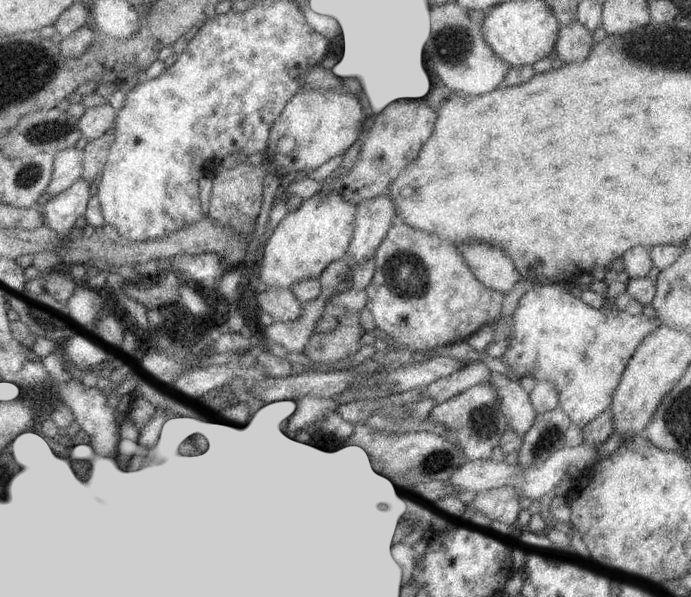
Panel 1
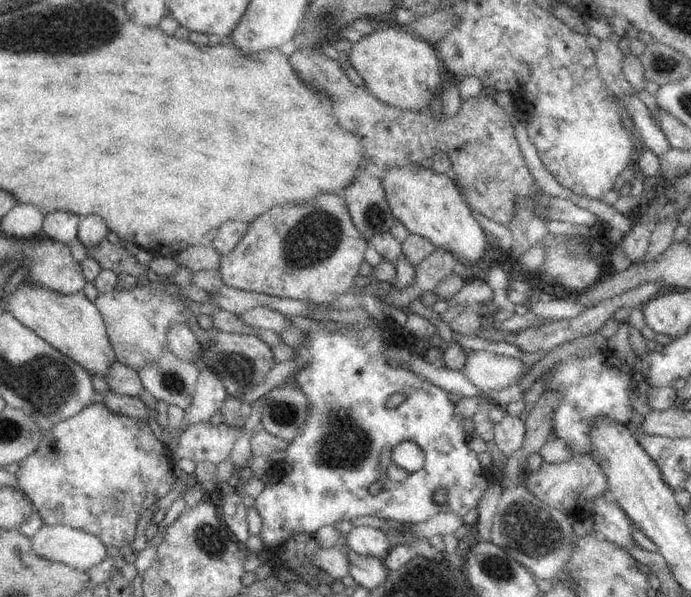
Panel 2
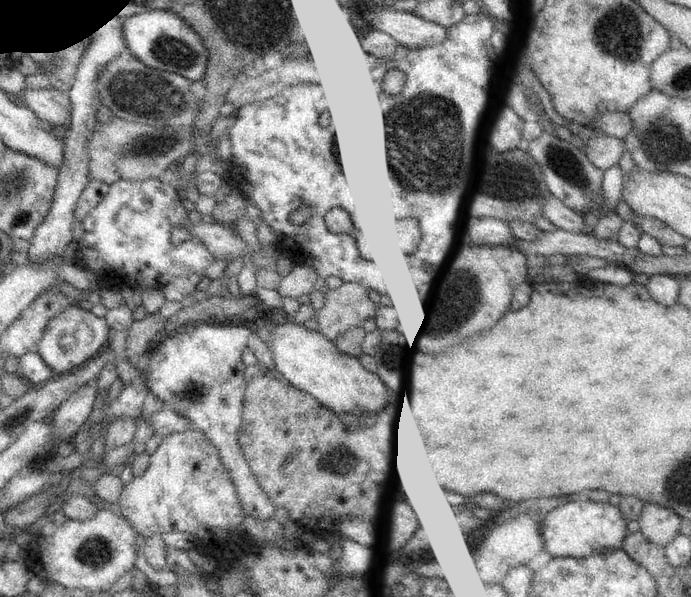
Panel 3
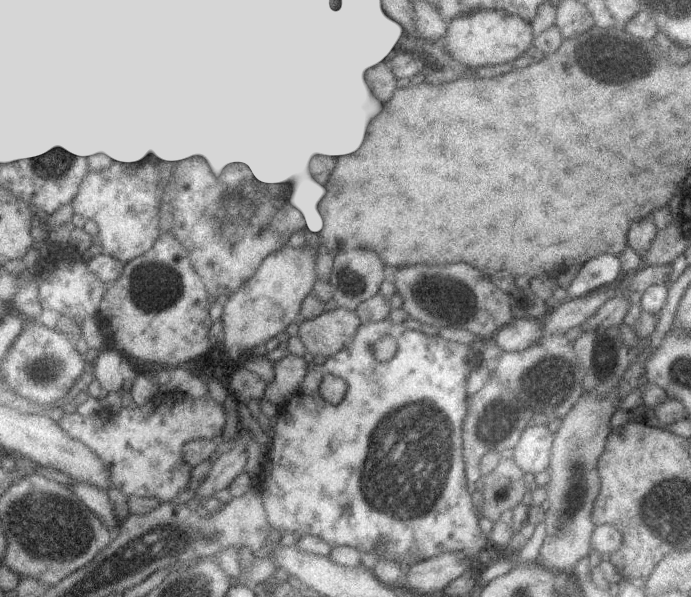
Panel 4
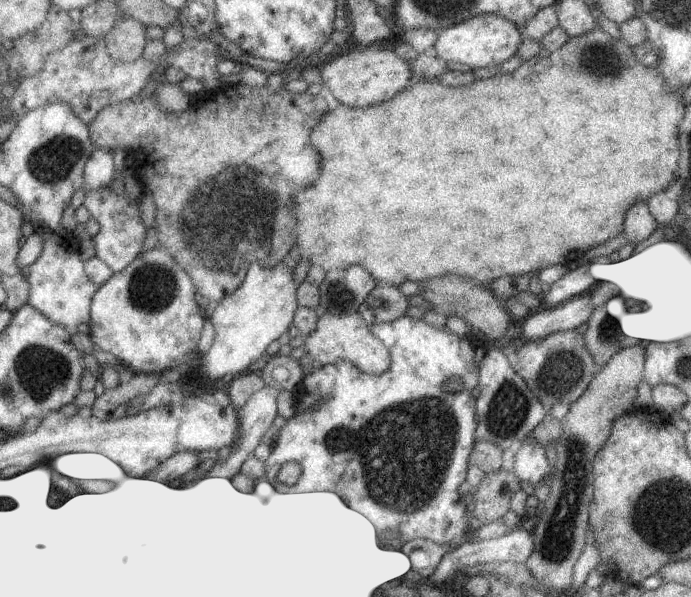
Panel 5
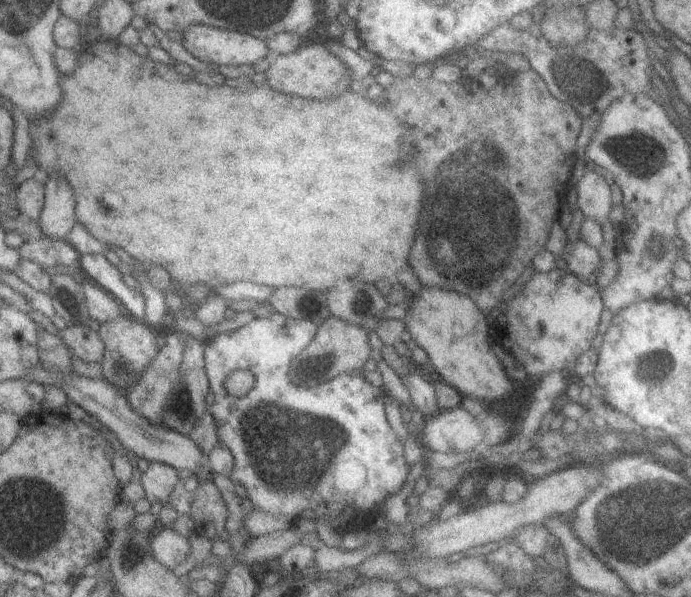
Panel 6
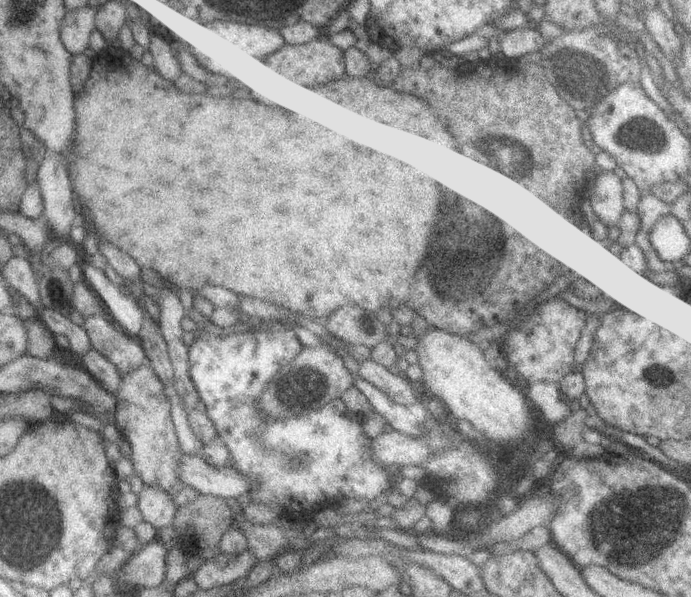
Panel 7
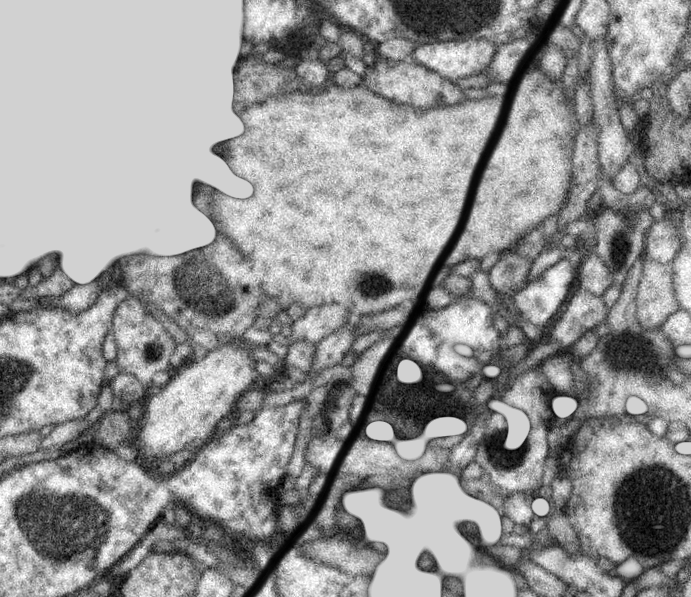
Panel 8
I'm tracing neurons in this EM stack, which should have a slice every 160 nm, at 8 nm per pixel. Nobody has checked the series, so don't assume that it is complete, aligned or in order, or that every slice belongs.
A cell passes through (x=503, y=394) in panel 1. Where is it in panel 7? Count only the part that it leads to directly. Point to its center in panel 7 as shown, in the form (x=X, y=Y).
(x=157, y=507)

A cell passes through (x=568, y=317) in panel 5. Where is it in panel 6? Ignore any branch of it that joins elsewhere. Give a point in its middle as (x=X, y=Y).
(x=102, y=308)

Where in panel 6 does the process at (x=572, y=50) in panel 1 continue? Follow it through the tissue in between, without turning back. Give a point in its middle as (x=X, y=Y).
(x=115, y=14)

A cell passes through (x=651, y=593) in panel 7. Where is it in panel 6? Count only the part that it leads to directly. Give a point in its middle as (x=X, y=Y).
(x=586, y=573)

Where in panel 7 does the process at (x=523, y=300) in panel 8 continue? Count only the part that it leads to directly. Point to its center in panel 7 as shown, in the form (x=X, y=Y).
(x=125, y=310)

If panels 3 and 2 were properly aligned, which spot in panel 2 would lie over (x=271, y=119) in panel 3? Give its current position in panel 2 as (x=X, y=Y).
(x=436, y=488)

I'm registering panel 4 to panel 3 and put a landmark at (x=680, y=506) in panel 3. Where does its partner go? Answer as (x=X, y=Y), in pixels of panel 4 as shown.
(x=598, y=35)

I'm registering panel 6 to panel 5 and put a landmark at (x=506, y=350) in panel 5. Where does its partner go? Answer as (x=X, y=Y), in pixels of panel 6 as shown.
(x=184, y=350)

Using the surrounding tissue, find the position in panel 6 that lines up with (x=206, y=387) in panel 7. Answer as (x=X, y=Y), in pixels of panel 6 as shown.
(x=214, y=374)

